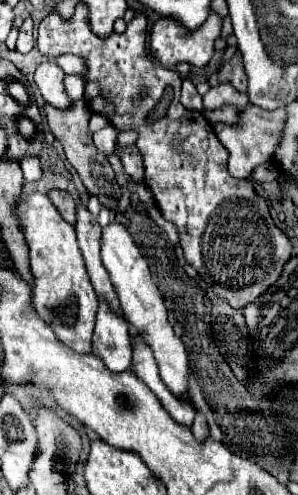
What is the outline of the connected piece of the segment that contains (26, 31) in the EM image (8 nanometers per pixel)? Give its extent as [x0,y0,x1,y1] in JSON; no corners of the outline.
[16,17,34,53]

